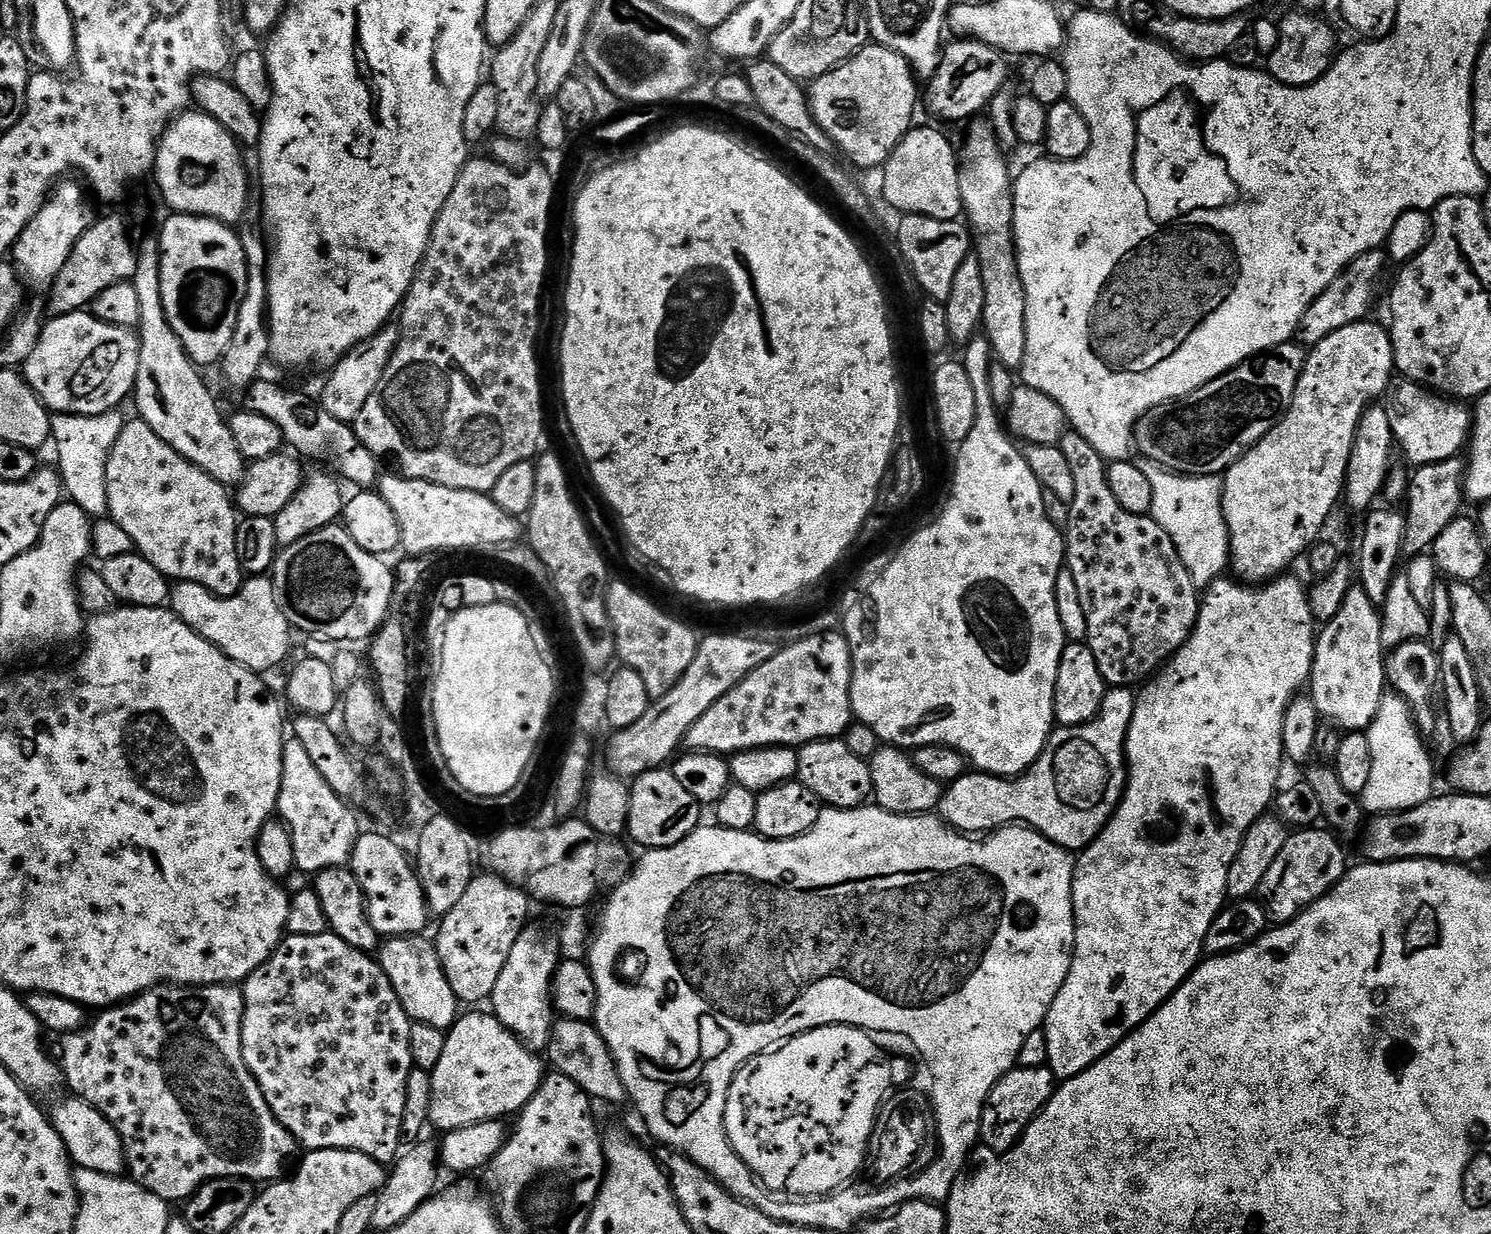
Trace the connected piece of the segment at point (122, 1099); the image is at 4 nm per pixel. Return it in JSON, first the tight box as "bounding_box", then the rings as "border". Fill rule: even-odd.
{"bounding_box":[58,984,298,1202],"border":[[[157,984],[139,992],[131,1000],[122,1004],[113,1004],[101,1011],[96,1021],[85,1023],[77,1032],[69,1032],[60,1044],[58,1063],[62,1069],[62,1080],[69,1084],[71,1095],[90,1102],[118,1130],[124,1143],[124,1158],[131,1179],[141,1184],[146,1190],[158,1194],[158,1198],[169,1202],[187,1201],[204,1184],[222,1178],[236,1178],[253,1182],[275,1182],[285,1175],[292,1155],[298,1151],[294,1137],[278,1122],[278,1118],[270,1110],[262,1090],[256,1079],[246,1066],[246,1058],[242,1058],[242,1018],[244,1017],[244,994],[235,984],[201,984],[199,986],[181,986],[179,984]]]}

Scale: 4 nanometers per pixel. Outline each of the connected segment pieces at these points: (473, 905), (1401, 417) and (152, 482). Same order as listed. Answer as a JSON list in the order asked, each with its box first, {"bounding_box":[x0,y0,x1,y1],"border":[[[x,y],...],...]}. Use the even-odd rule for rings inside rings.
[{"bounding_box":[434,874,530,1006],"border":[[[495,874],[488,876],[473,875],[470,886],[466,886],[466,894],[462,894],[458,906],[450,910],[439,921],[440,929],[434,935],[436,953],[442,962],[442,970],[446,974],[446,982],[450,982],[450,990],[454,990],[457,1001],[464,1000],[468,1006],[480,1006],[480,1003],[487,1001],[491,997],[494,985],[498,982],[498,977],[502,974],[502,966],[506,966],[506,958],[510,958],[510,950],[514,950],[514,942],[522,934],[522,930],[529,923],[528,904],[530,897],[527,892],[504,880]]]},{"bounding_box":[1382,376,1472,467],"border":[[[1394,376],[1382,397],[1384,409],[1389,415],[1393,439],[1405,456],[1420,467],[1453,459],[1465,447],[1470,431],[1472,414],[1463,403],[1444,397],[1401,376]]]},{"bounding_box":[106,418,246,596],"border":[[[139,418],[129,419],[118,440],[110,450],[106,462],[106,494],[108,513],[114,523],[122,526],[130,534],[135,551],[145,556],[169,581],[194,582],[206,586],[216,596],[234,596],[240,591],[246,576],[240,570],[238,554],[234,550],[234,538],[238,523],[238,512],[233,497],[225,485],[220,484],[210,474],[191,464],[178,450],[166,446],[150,426]]]}]

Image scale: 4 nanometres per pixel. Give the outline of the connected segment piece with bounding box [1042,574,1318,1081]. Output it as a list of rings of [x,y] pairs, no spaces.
[[[1281,574],[1263,586],[1249,586],[1239,579],[1228,579],[1221,578],[1203,589],[1200,613],[1192,627],[1191,638],[1163,665],[1159,674],[1153,675],[1139,689],[1141,692],[1136,696],[1134,718],[1130,722],[1124,747],[1128,762],[1128,783],[1124,786],[1124,797],[1120,799],[1120,804],[1108,819],[1106,827],[1096,835],[1094,843],[1079,853],[1080,860],[1078,856],[1074,864],[1072,905],[1076,919],[1076,941],[1072,951],[1072,965],[1070,974],[1066,974],[1066,982],[1062,982],[1062,990],[1058,990],[1058,998],[1054,998],[1050,1006],[1042,1029],[1046,1034],[1046,1067],[1061,1081],[1082,1074],[1111,1048],[1121,1044],[1131,1032],[1140,1027],[1142,1021],[1158,1011],[1173,996],[1188,979],[1188,975],[1196,969],[1196,965],[1201,963],[1205,955],[1206,930],[1210,930],[1210,922],[1214,922],[1226,903],[1226,874],[1230,874],[1230,862],[1234,862],[1234,854],[1238,854],[1238,846],[1242,846],[1246,830],[1250,830],[1252,823],[1269,811],[1278,792],[1276,783],[1280,780],[1280,763],[1285,763],[1286,760],[1282,722],[1289,704],[1303,689],[1300,687],[1309,683],[1316,653],[1318,628],[1313,621],[1308,602],[1309,589],[1303,588],[1292,574]]]

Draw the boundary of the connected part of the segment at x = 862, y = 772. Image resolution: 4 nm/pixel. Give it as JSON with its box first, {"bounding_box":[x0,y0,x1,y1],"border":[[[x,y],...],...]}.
{"bounding_box":[798,739,872,808],"border":[[[843,739],[815,740],[803,745],[798,751],[798,779],[814,794],[818,794],[821,805],[829,808],[858,808],[869,803],[872,796],[872,766],[867,759],[864,760]]]}

